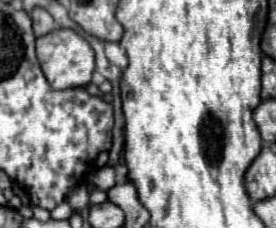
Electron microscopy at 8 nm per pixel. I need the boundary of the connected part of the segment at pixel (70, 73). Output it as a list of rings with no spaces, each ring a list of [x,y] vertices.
[[[58,28],[54,32],[48,32],[46,36],[36,38],[36,56],[46,80],[54,90],[66,90],[90,84],[94,72],[94,50],[74,30]]]

